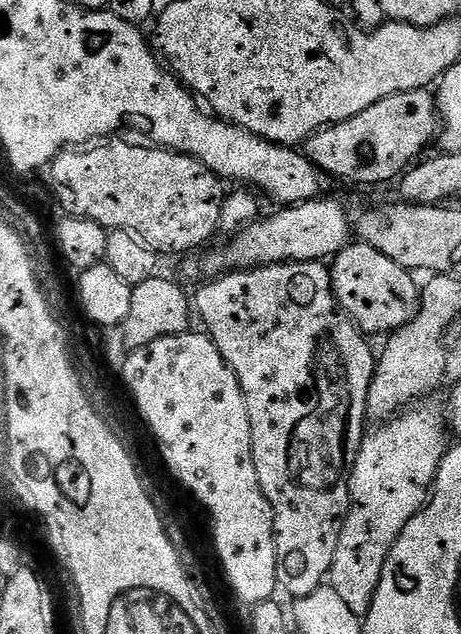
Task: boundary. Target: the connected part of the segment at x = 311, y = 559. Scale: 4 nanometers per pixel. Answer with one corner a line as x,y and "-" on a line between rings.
324,262
273,263
269,267
254,267
251,271
230,271
218,274
210,283
205,283
195,295
195,315
201,318
204,334
213,340
223,361
235,373
243,389
247,405
247,417
251,421
251,445
255,457
255,473
259,473
259,485
273,510
275,521
275,545
277,546
277,582
282,592
293,595
294,600
315,593
328,580
331,561
335,561
335,549
339,549
339,537
349,516
349,474
353,471
355,457
361,441
367,434
367,408
369,390
375,370
375,351
369,348
366,332
354,323
337,303
333,293
333,276

